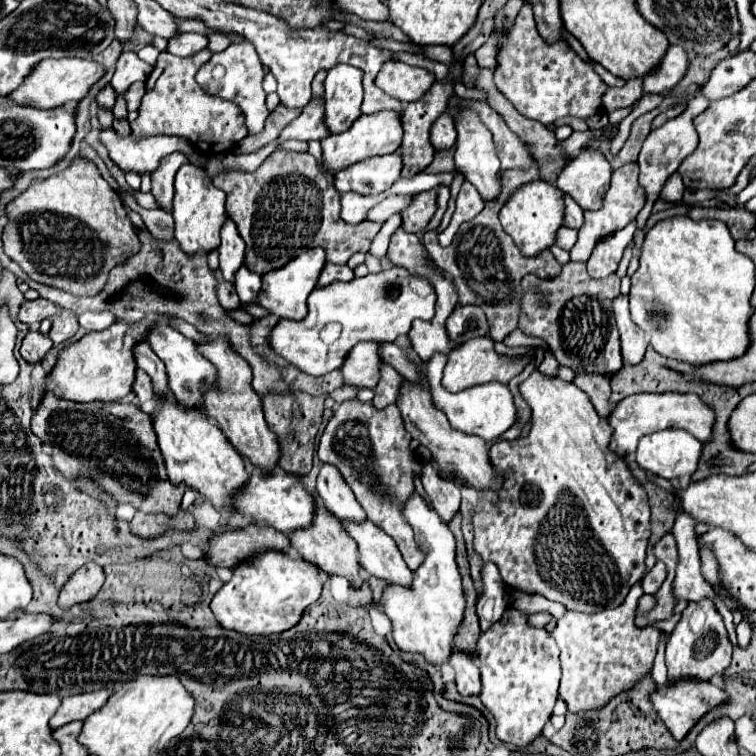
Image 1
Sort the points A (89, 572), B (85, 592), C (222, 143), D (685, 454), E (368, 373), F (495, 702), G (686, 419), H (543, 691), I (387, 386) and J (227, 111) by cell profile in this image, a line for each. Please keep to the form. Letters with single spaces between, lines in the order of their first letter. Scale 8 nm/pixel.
A B
C J
D
E
F H
G
I

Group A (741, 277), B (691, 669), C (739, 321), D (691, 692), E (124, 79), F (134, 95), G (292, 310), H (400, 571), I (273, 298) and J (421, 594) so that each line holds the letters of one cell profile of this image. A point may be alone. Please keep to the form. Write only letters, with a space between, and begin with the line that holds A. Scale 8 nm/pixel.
A C
B
D
E
F
G I
H
J

